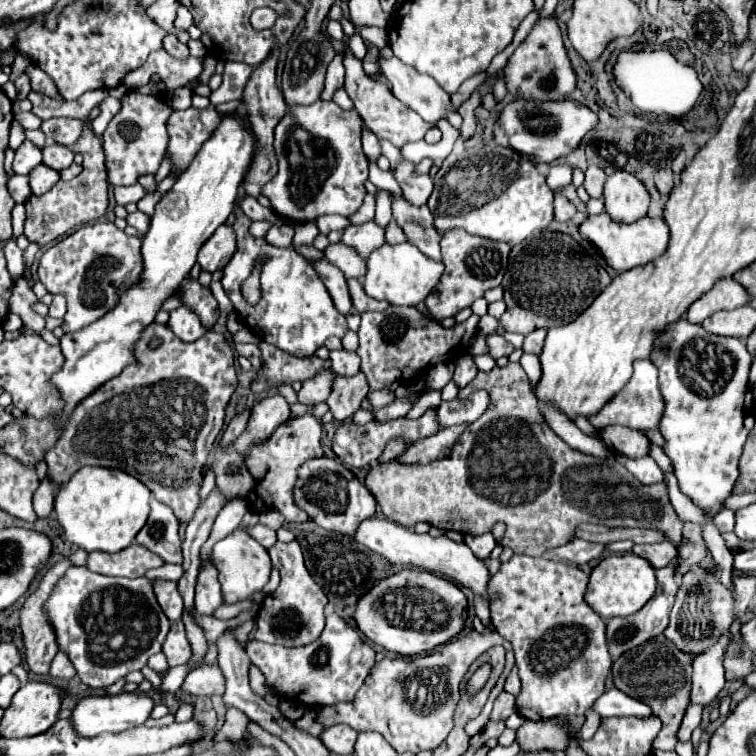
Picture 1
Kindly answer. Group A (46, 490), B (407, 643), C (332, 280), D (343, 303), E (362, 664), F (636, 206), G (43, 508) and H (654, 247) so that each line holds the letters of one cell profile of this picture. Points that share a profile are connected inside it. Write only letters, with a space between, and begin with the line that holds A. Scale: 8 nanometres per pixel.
A G
B
C D
E
F
H

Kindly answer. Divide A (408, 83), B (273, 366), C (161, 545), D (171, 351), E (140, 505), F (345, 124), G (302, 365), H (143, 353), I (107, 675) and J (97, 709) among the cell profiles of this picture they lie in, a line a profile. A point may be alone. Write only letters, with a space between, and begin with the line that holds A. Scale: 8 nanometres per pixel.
A
B G
C
D H
E
F
I
J

